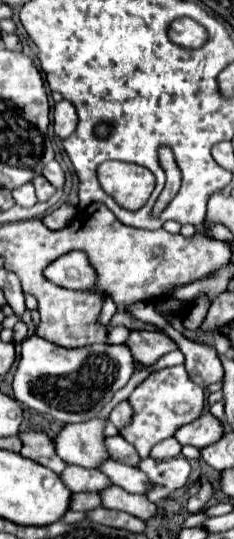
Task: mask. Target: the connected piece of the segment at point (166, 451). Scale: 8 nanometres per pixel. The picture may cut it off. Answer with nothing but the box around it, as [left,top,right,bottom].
[150,438,180,460]

